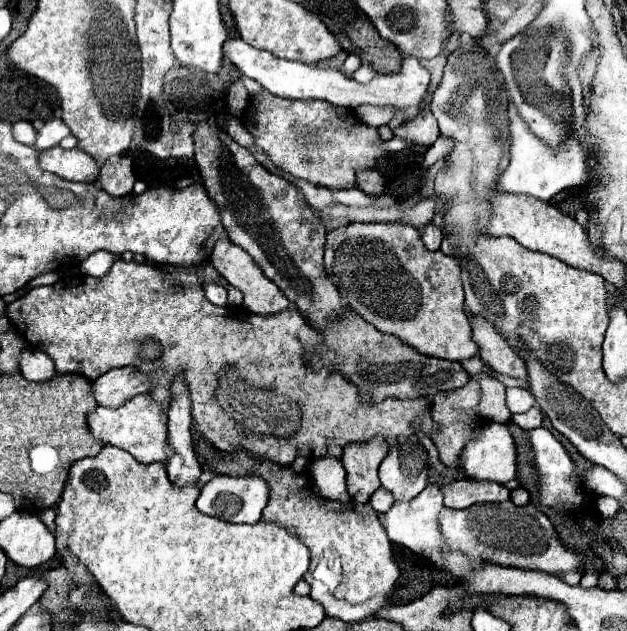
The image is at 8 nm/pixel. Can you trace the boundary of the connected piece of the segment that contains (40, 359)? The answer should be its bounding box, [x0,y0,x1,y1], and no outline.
[20,349,56,382]

